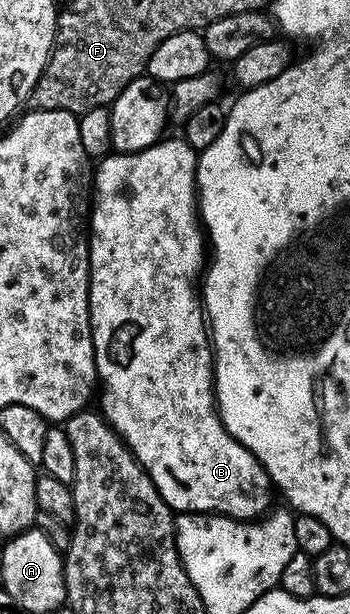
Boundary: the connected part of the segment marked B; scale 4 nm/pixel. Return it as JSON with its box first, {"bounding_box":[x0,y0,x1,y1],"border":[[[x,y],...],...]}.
{"bounding_box":[87,138,271,520],"border":[[[166,138],[158,139],[157,143],[152,144],[149,148],[144,148],[142,152],[113,152],[106,155],[100,161],[101,164],[96,165],[95,175],[91,180],[91,215],[87,220],[87,243],[89,245],[89,325],[91,326],[91,334],[93,335],[93,349],[95,350],[95,366],[97,367],[97,379],[99,381],[99,396],[101,392],[101,408],[99,407],[100,415],[104,416],[105,421],[109,423],[110,428],[121,437],[122,442],[129,447],[130,452],[136,458],[137,463],[144,468],[145,472],[151,478],[151,482],[155,486],[155,490],[163,498],[163,502],[168,508],[173,509],[174,513],[182,512],[207,512],[219,516],[229,516],[232,520],[255,520],[264,517],[270,511],[269,492],[271,493],[271,481],[265,472],[265,467],[257,461],[255,454],[251,454],[251,450],[247,450],[235,438],[231,438],[231,434],[225,429],[221,422],[220,416],[217,415],[217,405],[213,399],[213,356],[211,353],[211,340],[207,335],[207,321],[203,315],[203,304],[193,293],[193,275],[202,271],[203,265],[207,260],[207,240],[203,235],[203,229],[199,223],[199,213],[197,211],[197,157],[198,153],[186,142],[184,138],[177,140],[165,140]]]}

